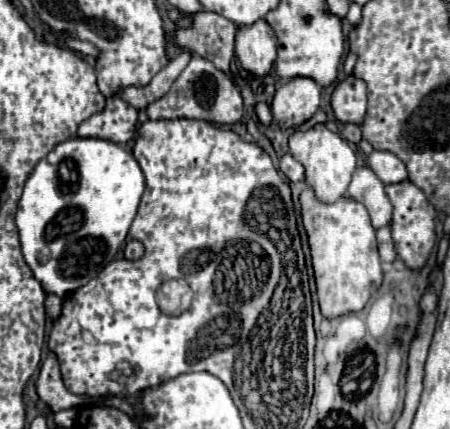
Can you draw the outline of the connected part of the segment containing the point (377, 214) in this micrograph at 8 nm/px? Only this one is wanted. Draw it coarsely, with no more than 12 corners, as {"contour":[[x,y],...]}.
{"contour":[[367,165],[355,169],[349,197],[367,207],[375,229],[391,221],[385,185]]}

